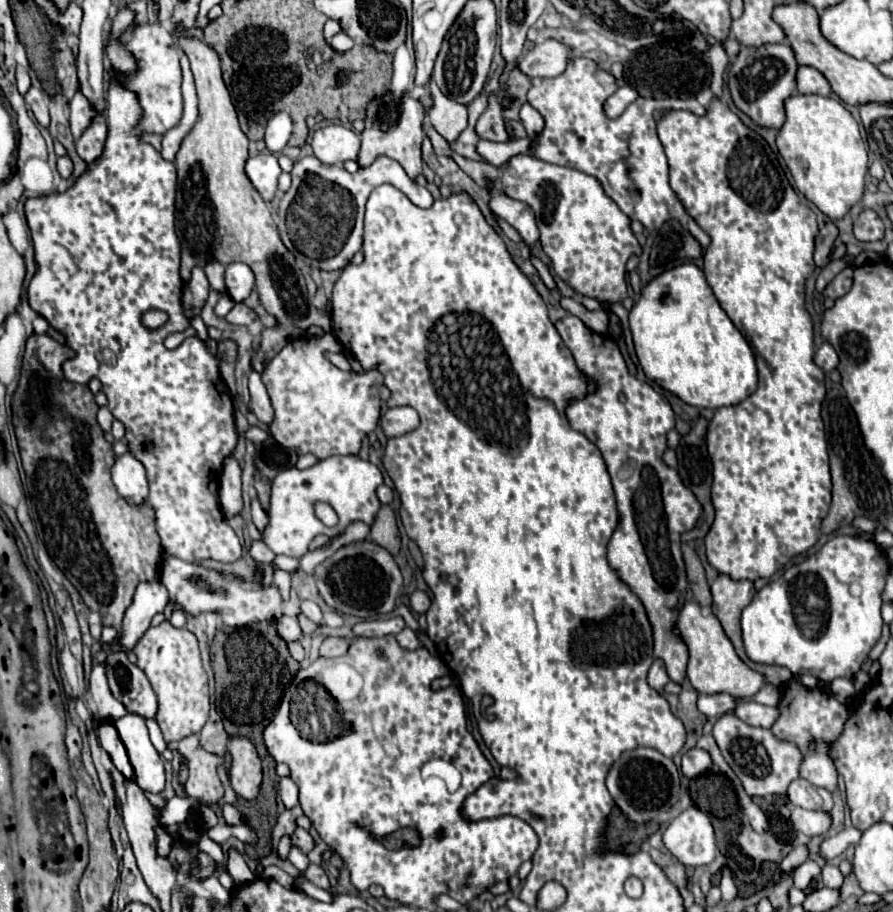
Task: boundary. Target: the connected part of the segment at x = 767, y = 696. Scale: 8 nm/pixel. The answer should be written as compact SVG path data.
M766 684L752 700L760 702L760 704L766 704L766 706L778 706L780 692L778 692L778 688L774 684Z

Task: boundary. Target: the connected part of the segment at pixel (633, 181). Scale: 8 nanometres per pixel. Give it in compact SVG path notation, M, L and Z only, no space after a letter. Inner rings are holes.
M572 56L568 68L560 76L536 80L528 92L528 102L544 116L546 126L536 138L534 156L594 176L602 184L604 194L610 196L630 220L642 222L644 228L658 230L666 220L678 220L702 248L708 248L710 236L684 210L676 192L668 184L668 160L658 140L654 120L654 110L688 110L702 116L706 108L694 98L638 98L620 118L612 120L602 108L612 94L614 76L588 58Z

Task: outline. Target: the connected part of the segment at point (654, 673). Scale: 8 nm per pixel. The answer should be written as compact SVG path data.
M656 658L654 664L652 664L650 670L648 670L648 684L650 684L654 690L662 692L662 688L664 688L668 682L670 682L670 678L668 678L668 674L666 674L664 662L662 662L660 658Z

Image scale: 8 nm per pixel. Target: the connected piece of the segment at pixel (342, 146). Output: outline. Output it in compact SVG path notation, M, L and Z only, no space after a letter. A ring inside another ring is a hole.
M328 124L314 132L314 156L324 164L342 164L356 160L360 152L360 138L352 128L342 124Z

